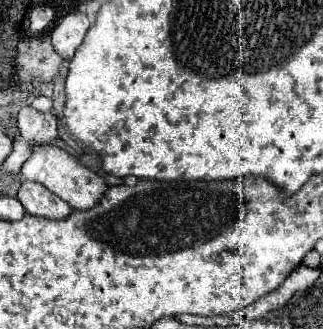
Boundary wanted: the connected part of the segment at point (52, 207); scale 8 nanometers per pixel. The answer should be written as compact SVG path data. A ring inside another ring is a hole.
M24 181L18 199L22 201L28 215L38 215L46 219L64 219L72 213L72 207L66 205L60 197L56 197L52 191L48 191L42 183Z

